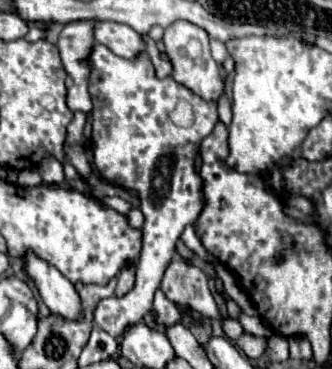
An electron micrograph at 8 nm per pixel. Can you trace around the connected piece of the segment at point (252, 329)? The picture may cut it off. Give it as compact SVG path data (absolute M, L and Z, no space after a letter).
M240 314L240 318L238 318L238 322L242 324L242 328L246 330L246 332L250 332L250 334L254 334L254 336L270 336L272 334L272 330L268 330L268 326L264 324L264 320L262 318L258 318L258 316L246 316L246 314Z

